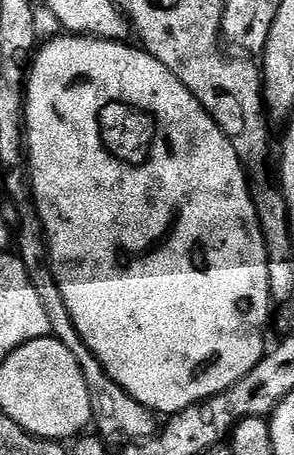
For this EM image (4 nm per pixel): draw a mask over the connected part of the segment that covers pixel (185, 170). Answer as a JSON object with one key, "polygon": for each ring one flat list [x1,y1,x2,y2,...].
{"polygon":[[59,35,38,46,27,75,25,136,27,164,31,186,35,192,36,211,47,232,51,252,51,270,61,287,61,299,69,307,69,315,89,351,105,367,105,371,137,403,159,415,170,415,198,401,209,399,245,379,269,348,267,320,271,317,273,298,269,287,269,263,265,239,259,226,255,201,251,197,249,174,233,143,217,127,207,110,147,50,122,41,100,41,97,37]]}

